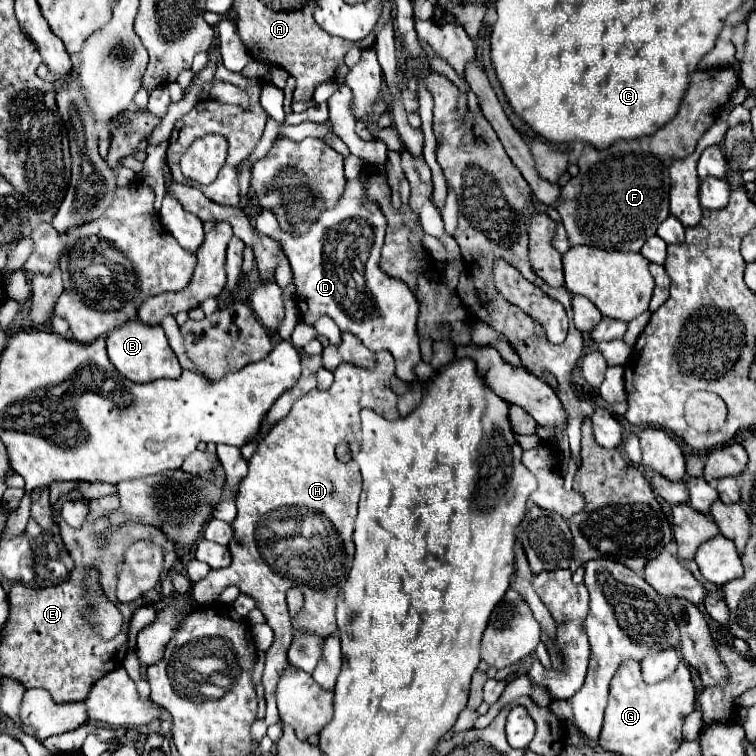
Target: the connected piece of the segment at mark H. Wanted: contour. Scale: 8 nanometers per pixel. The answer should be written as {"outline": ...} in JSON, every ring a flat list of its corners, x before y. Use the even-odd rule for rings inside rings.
{"outline":[[381,350,375,356,377,362,373,368,359,368,347,362,339,364,333,372,335,382,329,390,311,390,299,398,291,412,259,442,235,498,237,518,231,524,235,538,229,544,233,558,231,566,211,570,209,576,193,584,189,592,199,604,211,604,217,602,219,594,229,584,235,584,243,594,257,600,259,610,275,632,275,642,267,650,261,680,265,686,265,717,256,719,251,727,252,738,257,741,266,735,270,725,280,721,278,708,273,706,275,684,287,662,285,652,293,642,293,618,287,608,287,590,295,586,303,592,305,606,295,616,301,630,321,638,337,634,335,598,349,574,355,554,353,526,361,494,361,472,355,460,341,462,335,456,335,448,345,442,349,444,351,454,355,454,361,430,359,414,363,408,383,414,387,420,399,418,395,408,397,396,389,388,389,378,395,376,393,356,387,350]]}

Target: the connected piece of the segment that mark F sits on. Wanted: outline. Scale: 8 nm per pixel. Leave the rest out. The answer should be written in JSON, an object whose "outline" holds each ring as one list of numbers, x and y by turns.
{"outline":[[731,68,697,70,681,100,679,112,653,136,637,140,619,140,605,150,585,144,579,158,579,174,563,188,557,212,567,230,571,246,593,246,601,250,639,252,657,224,669,216,669,164,693,152,701,134,719,116,729,94,737,88,739,76]]}

